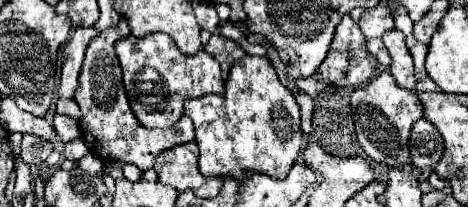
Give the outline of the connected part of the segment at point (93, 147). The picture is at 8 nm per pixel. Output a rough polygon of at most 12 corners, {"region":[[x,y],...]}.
{"region":[[124,16],[86,50],[74,94],[82,140],[102,160],[142,172],[194,140],[182,116],[170,128],[134,118],[114,42]]}

